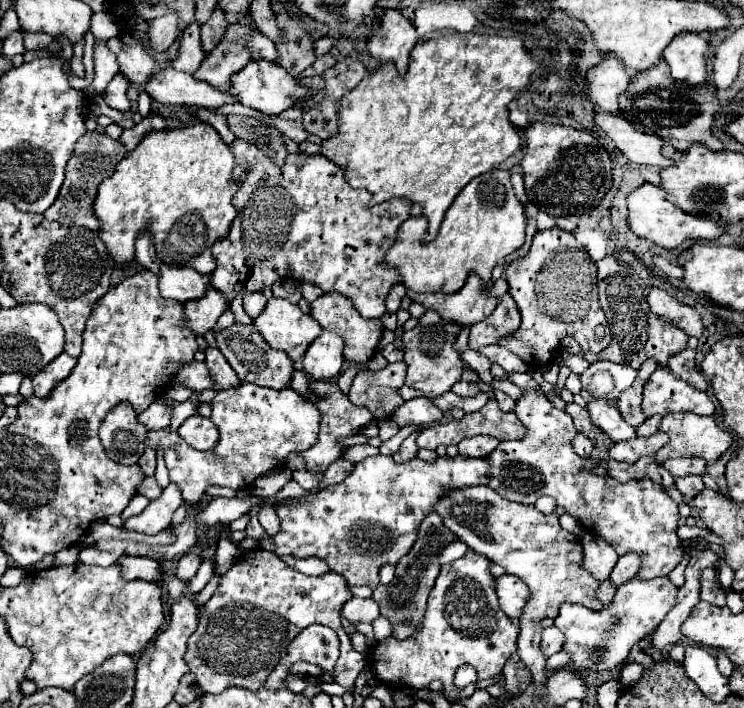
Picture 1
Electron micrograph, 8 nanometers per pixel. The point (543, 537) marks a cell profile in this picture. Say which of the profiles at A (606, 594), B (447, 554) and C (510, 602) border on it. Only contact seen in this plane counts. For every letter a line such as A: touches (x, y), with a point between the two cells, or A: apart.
A: touches (596, 597)
B: touches (464, 542)
C: touches (526, 588)

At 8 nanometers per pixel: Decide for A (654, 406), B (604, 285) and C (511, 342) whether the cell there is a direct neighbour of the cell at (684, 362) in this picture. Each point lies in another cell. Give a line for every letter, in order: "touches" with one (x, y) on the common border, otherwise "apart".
A: touches (683, 380)
B: touches (674, 355)
C: apart

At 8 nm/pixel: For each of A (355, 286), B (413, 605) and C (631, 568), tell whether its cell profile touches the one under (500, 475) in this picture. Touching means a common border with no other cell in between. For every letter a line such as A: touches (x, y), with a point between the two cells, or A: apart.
A: apart
B: touches (416, 537)
C: touches (638, 556)

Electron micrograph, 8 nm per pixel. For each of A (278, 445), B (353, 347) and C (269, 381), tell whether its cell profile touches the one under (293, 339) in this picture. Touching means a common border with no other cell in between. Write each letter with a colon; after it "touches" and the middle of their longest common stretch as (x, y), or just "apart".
A: apart
B: touches (316, 321)
C: touches (273, 348)

